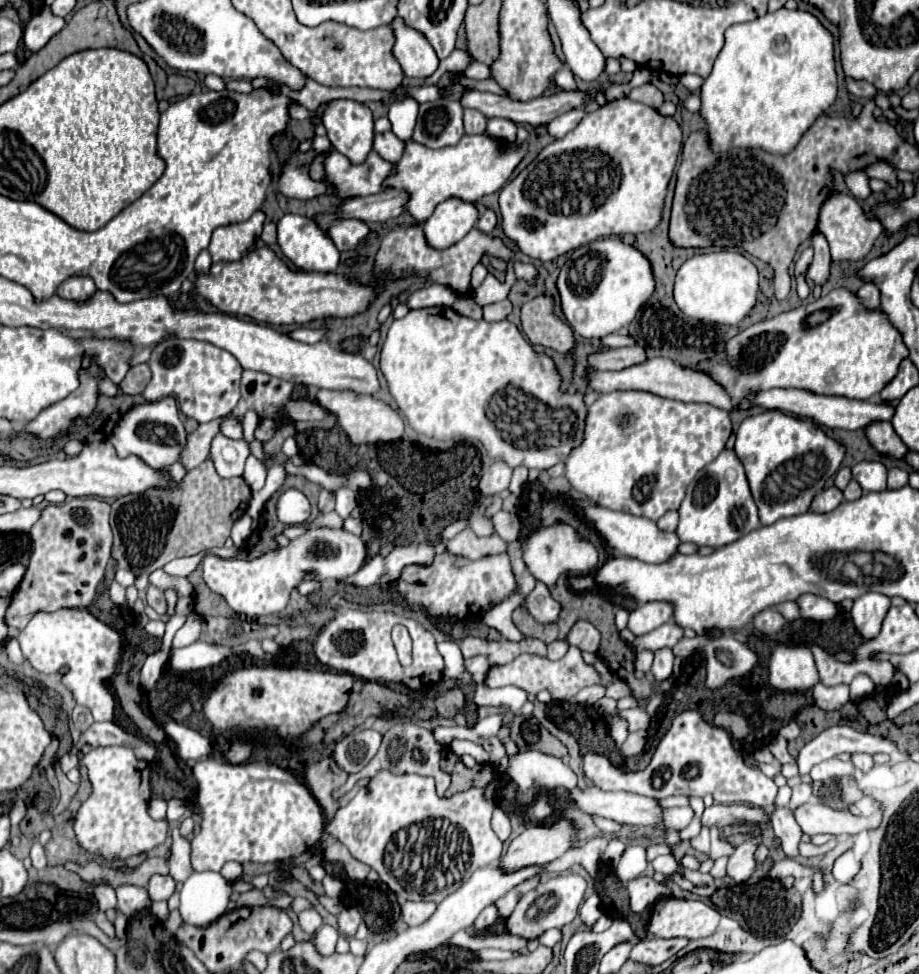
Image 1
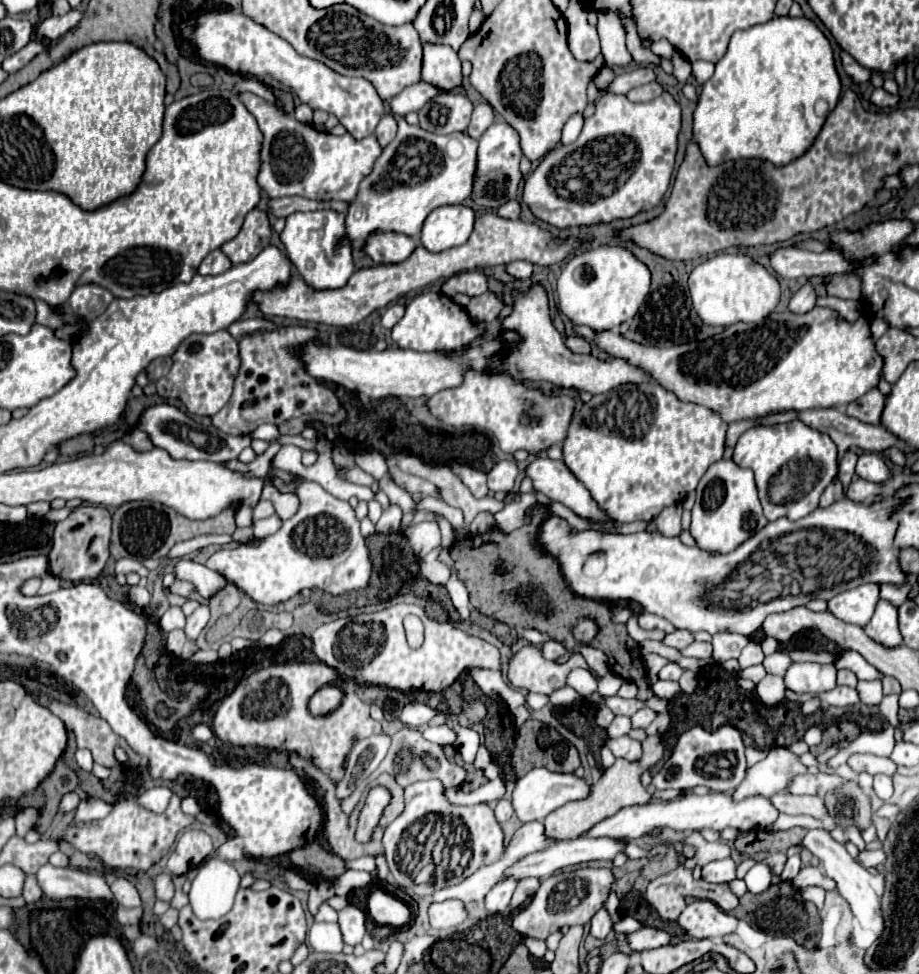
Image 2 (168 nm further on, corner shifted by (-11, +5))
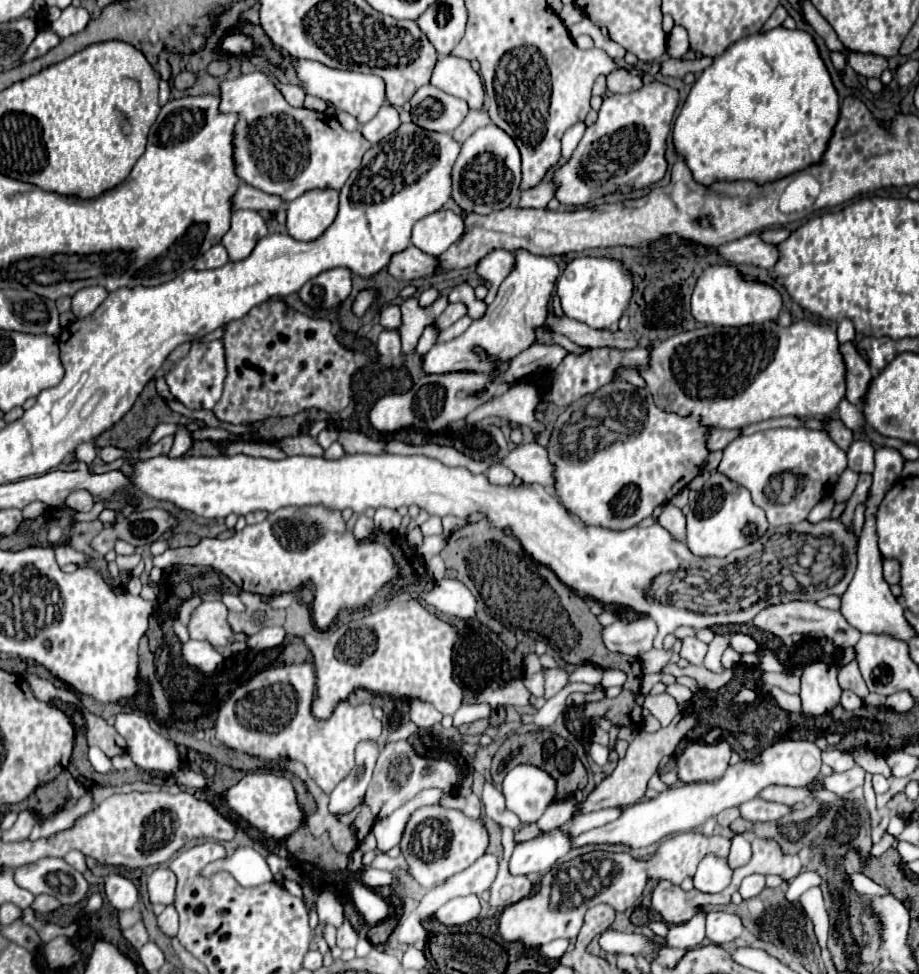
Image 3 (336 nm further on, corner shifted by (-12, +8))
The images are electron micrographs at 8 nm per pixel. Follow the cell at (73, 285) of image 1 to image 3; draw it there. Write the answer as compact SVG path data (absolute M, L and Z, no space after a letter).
M91 286L91 288L83 288L79 290L75 296L73 296L73 314L77 318L85 318L89 316L91 312L97 310L97 306L107 298L107 290L105 288L99 288L99 286Z

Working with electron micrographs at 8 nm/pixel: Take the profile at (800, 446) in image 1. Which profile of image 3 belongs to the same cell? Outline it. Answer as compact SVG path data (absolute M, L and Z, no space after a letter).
M771 428L735 438L725 450L719 472L745 486L753 502L765 510L771 526L797 524L811 508L833 490L839 474L847 468L847 454L825 430Z

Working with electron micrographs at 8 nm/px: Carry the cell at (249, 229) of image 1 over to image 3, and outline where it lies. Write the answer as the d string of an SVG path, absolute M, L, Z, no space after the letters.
M235 210L231 216L231 228L223 236L221 244L225 246L229 258L245 260L251 254L251 248L267 236L267 224L255 210Z

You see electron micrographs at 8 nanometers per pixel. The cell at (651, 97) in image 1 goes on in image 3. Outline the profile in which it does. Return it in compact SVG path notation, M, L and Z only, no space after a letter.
M617 70L613 74L607 76L607 88L609 92L617 92L617 94L627 94L627 92L635 92L643 86L643 80L639 76L629 74L627 70Z

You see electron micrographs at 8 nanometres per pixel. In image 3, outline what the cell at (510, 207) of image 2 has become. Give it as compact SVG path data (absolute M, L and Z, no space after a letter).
M543 180L539 186L521 192L519 208L545 208L547 202L553 198L555 184L549 180Z

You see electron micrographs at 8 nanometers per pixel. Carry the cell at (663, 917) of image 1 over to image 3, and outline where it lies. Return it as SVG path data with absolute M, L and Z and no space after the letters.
M709 912L707 914L707 938L713 944L727 944L739 938L743 932L741 918L729 912Z

